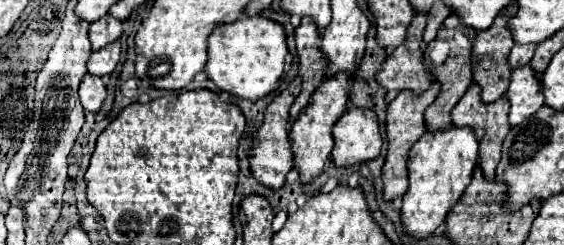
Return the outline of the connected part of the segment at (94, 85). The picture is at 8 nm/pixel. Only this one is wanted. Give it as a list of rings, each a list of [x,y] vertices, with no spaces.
[[[87,73],[79,87],[79,99],[81,99],[85,111],[93,111],[93,113],[99,111],[105,97],[107,97],[107,89],[105,89],[105,83],[101,81],[101,77]]]

